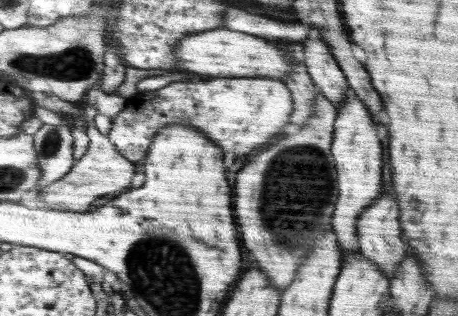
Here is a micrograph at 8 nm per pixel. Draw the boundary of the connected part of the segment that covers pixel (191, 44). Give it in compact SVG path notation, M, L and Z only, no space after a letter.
M211 30L199 32L182 38L175 48L177 71L195 72L201 76L267 76L275 80L283 80L283 76L291 74L291 60L285 50L269 44L259 36L249 36L243 32L231 30Z

